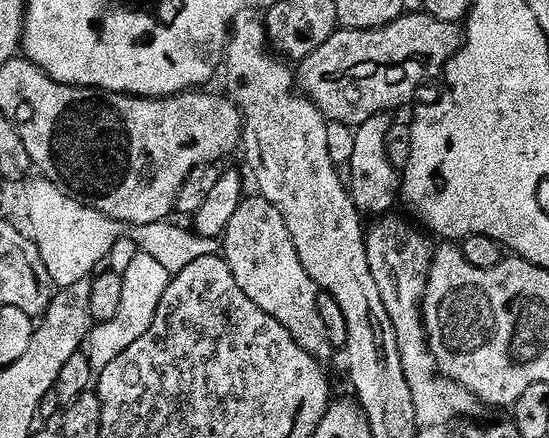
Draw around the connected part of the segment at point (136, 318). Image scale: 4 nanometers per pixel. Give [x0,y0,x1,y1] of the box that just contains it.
[85,251,172,374]

